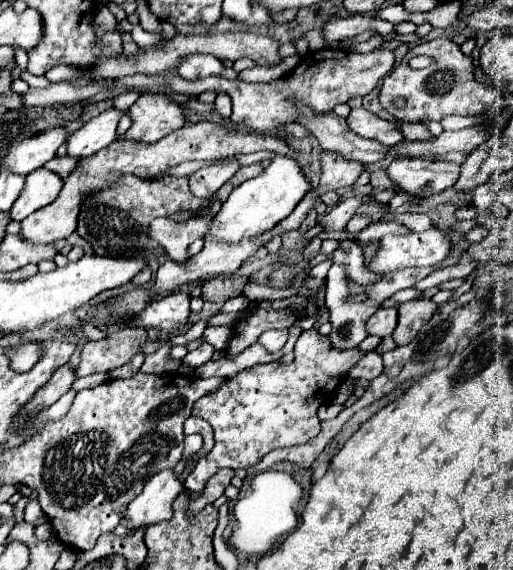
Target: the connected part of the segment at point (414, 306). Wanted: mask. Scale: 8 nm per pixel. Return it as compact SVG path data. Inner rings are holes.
M411 300L399 304L399 324L397 330L393 332L393 338L397 346L409 344L421 326L431 320L431 316L437 312L437 304L433 300Z

